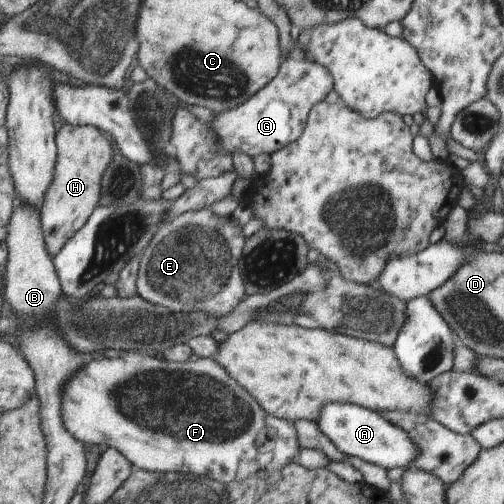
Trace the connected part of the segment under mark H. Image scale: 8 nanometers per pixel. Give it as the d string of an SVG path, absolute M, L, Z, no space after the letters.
M65 124L58 130L58 158L55 166L55 180L45 194L43 204L42 230L46 248L51 257L57 258L67 246L67 242L86 226L91 214L101 200L101 182L107 166L113 160L113 146L107 133L95 126Z

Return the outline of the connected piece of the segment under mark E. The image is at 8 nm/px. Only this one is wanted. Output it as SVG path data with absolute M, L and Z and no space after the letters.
M209 208L184 213L176 220L165 223L140 259L138 296L175 314L203 312L217 320L227 316L247 297L245 282L238 267L248 239L243 235L242 227L233 216L219 216Z

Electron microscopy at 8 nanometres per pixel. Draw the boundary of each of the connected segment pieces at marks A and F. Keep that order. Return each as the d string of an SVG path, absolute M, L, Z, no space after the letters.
M329 402L321 410L318 426L347 456L357 457L386 471L397 466L406 467L419 454L417 446L407 438L407 434L401 428L393 426L383 415L366 407L347 402Z
M125 351L125 354L117 358L103 358L102 360L91 360L89 366L85 366L75 378L71 378L65 386L65 402L63 403L63 422L75 438L79 438L85 446L95 444L98 446L112 447L121 452L136 469L152 472L183 472L184 474L197 474L198 476L209 476L223 482L225 485L231 482L245 482L247 478L259 477L262 473L275 474L283 470L285 466L293 464L299 458L301 444L299 444L299 430L295 428L295 421L284 420L277 416L268 414L259 402L251 395L245 387L240 386L238 380L233 379L215 360L207 358L192 358L189 361L170 361L160 356L151 358L140 351Z

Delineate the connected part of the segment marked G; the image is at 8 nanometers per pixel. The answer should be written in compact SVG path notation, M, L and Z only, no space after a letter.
M301 51L296 52L285 59L278 77L258 94L242 106L219 112L212 118L211 126L219 136L217 148L231 157L234 152L243 152L251 158L279 153L282 146L289 146L303 136L315 106L324 102L331 90L334 90L331 72L325 66L303 58Z

